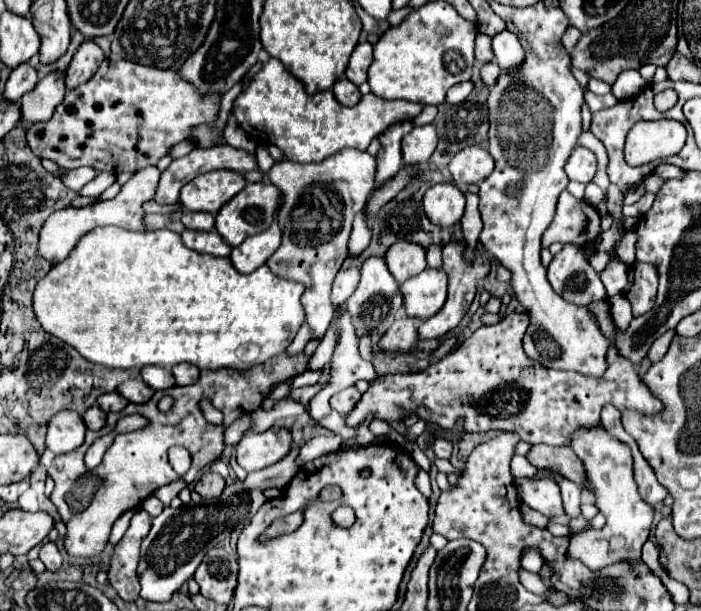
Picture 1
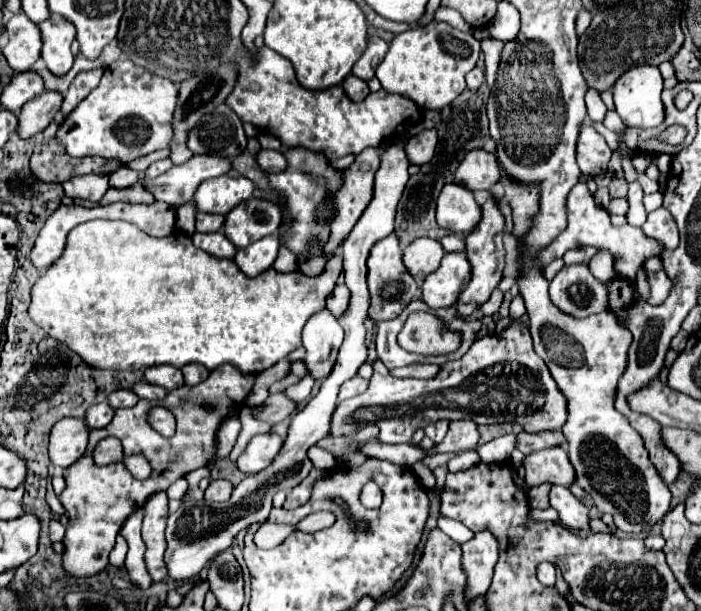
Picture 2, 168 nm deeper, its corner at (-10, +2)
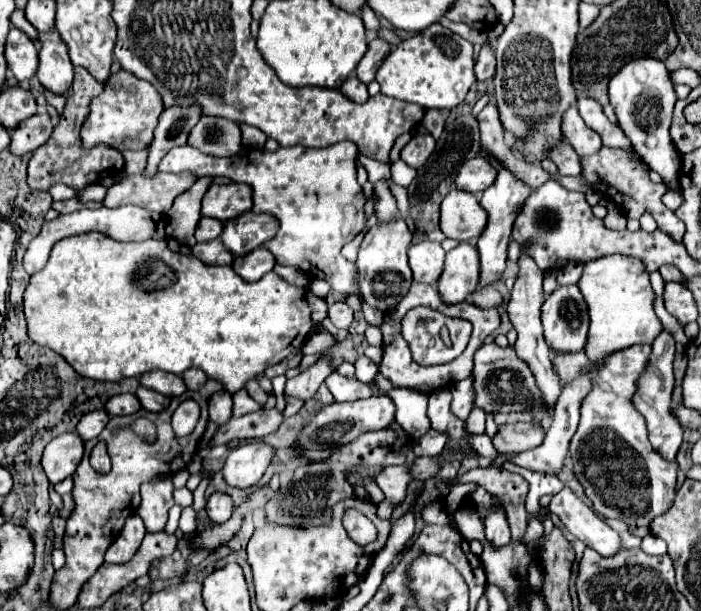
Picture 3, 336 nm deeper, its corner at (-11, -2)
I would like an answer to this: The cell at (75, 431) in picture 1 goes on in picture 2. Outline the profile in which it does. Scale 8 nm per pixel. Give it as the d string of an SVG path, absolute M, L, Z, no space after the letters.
M60 419L50 433L50 461L58 467L72 465L88 447L88 433L90 429L84 419Z

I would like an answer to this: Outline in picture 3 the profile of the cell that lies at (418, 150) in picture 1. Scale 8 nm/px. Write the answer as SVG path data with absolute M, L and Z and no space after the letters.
M415 135L401 151L401 159L413 167L413 169L419 169L427 159L429 155L433 153L435 149L435 139L431 135Z

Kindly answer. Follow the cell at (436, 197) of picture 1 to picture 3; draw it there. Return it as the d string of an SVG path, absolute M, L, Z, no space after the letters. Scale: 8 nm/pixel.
M453 189L441 203L441 231L455 241L479 239L487 225L487 211L475 195Z

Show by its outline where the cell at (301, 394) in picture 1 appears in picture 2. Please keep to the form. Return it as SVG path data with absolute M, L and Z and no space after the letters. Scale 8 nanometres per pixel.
M274 393L270 395L262 405L256 407L256 417L270 423L270 425L276 425L280 421L284 421L288 415L292 415L296 411L296 403L292 399L288 399L286 393Z

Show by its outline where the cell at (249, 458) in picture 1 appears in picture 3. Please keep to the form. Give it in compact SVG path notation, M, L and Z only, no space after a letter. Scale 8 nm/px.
M241 443L231 449L221 469L225 483L235 489L249 489L257 485L269 467L273 453L275 449L265 443Z

